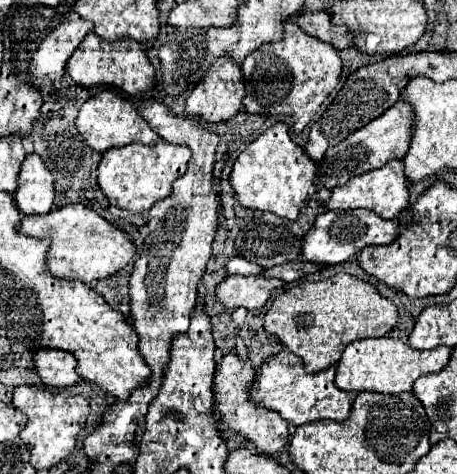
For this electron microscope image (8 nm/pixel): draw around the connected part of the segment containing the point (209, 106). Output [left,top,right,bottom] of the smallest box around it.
[186,55,244,123]

